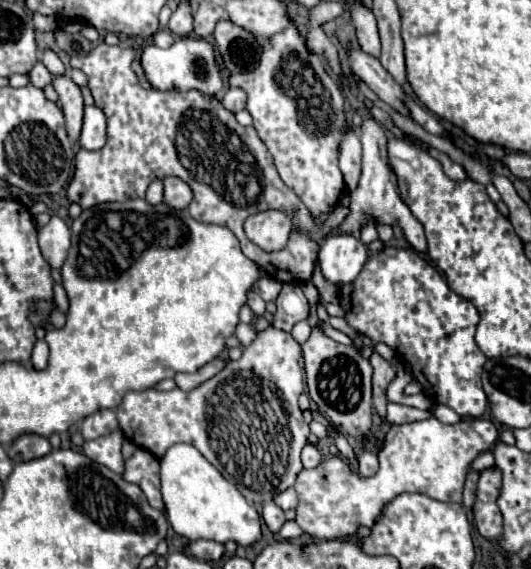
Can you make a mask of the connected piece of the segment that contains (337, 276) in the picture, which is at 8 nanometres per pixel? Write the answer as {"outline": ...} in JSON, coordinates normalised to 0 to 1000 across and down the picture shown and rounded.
{"outline":[[[620,415],[601,439],[601,471],[631,503],[661,499],[691,457],[691,436],[680,422],[657,415]]]}

